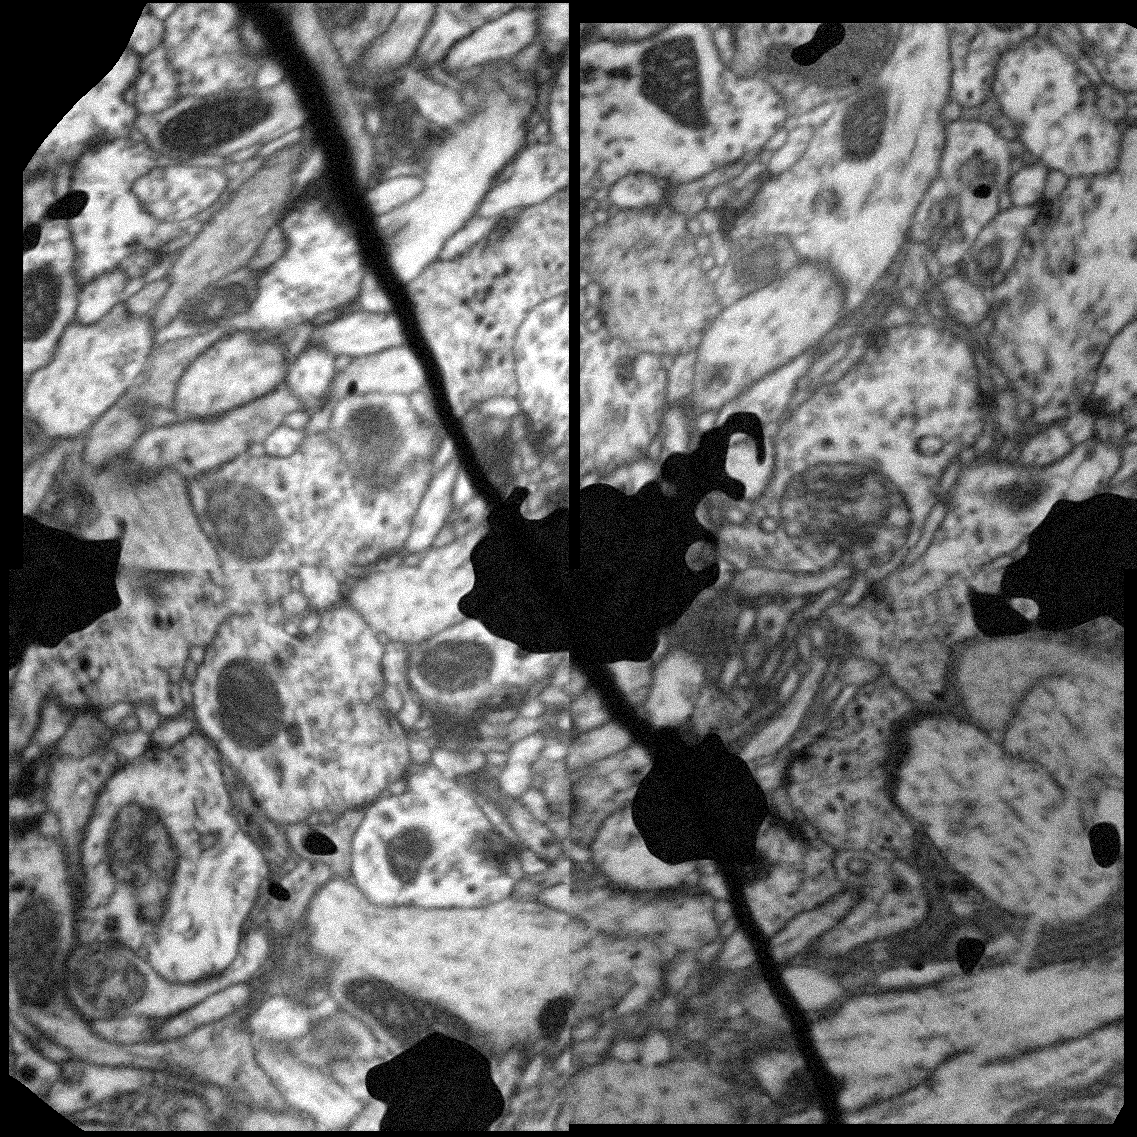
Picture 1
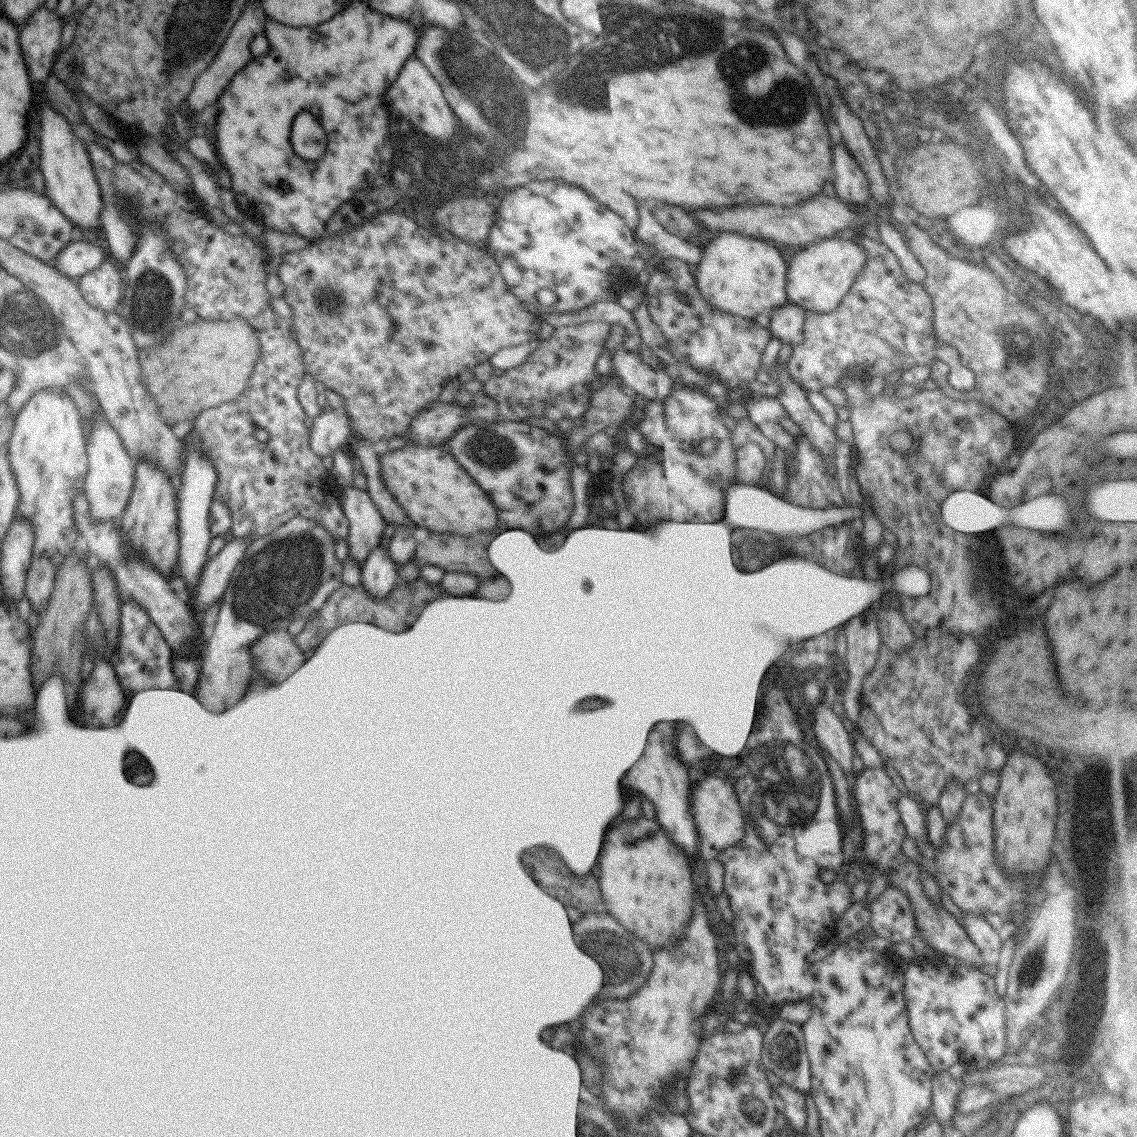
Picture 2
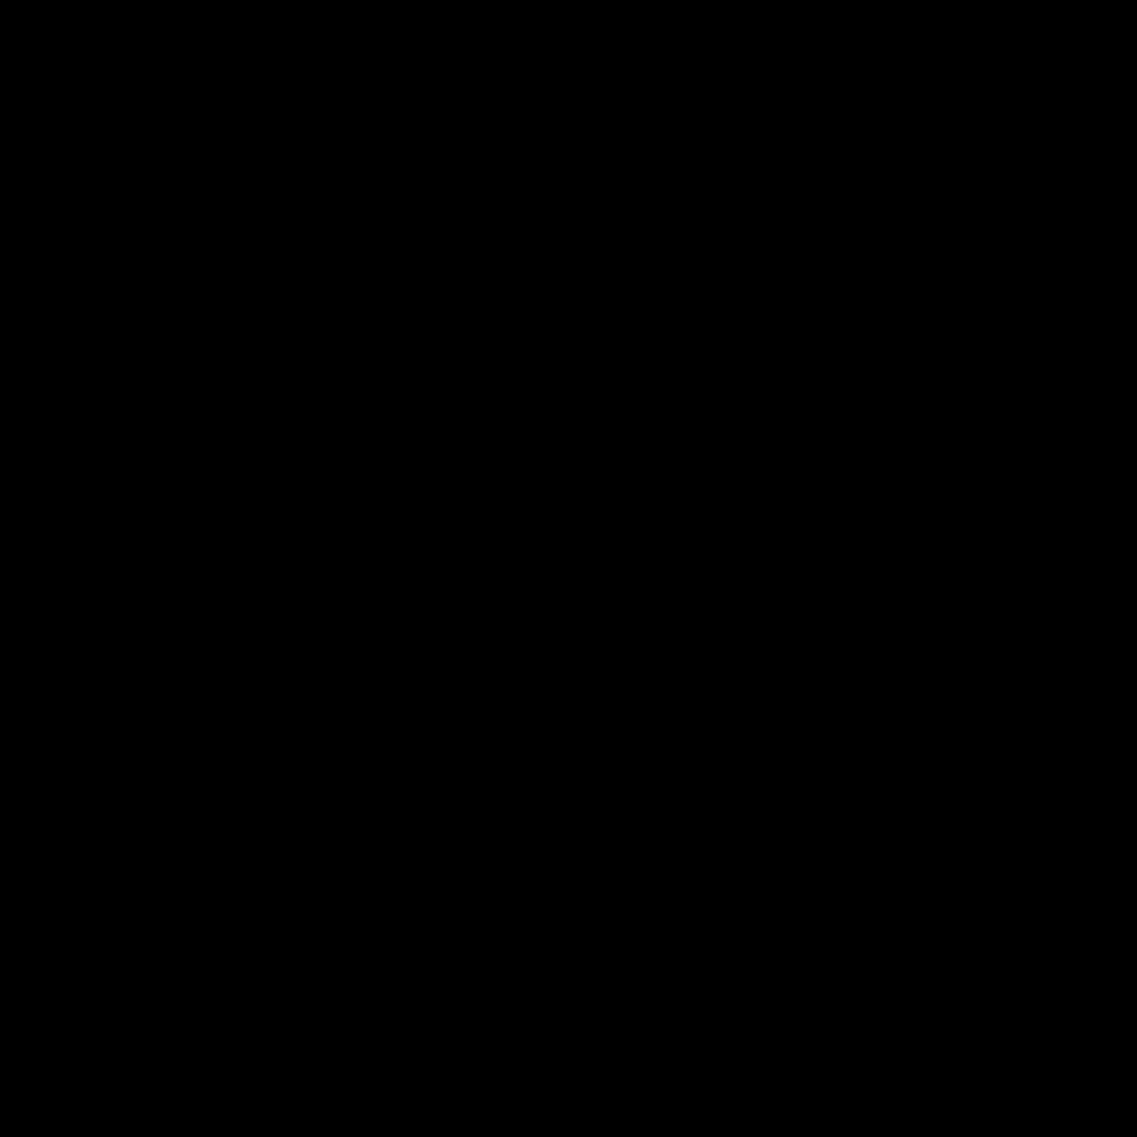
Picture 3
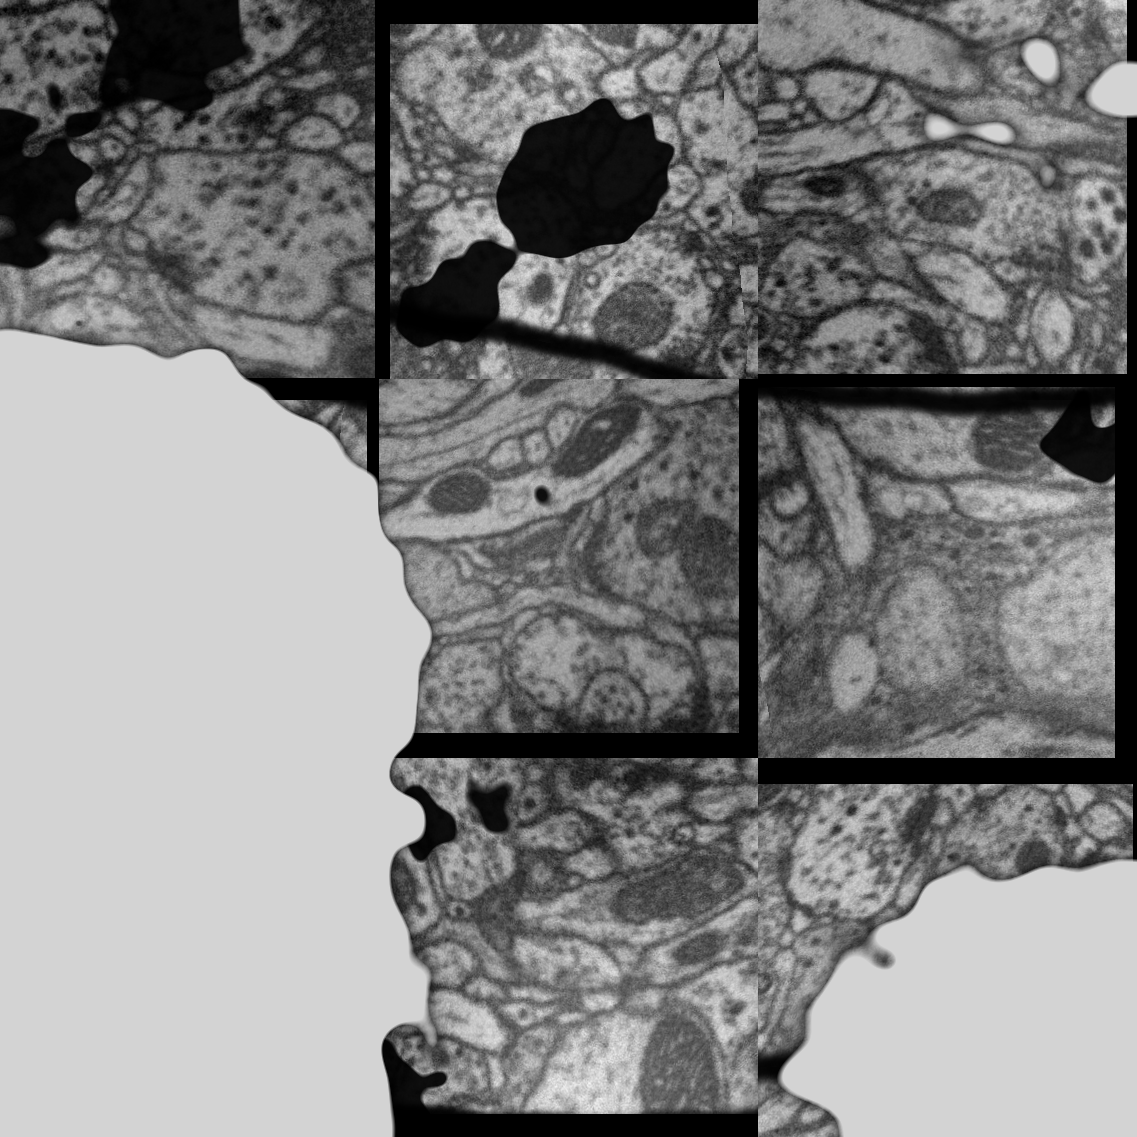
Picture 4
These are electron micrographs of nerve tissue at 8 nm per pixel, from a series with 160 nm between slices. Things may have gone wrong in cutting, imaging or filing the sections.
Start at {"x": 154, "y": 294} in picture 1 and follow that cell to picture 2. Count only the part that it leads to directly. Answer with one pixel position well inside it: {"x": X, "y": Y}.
{"x": 40, "y": 580}

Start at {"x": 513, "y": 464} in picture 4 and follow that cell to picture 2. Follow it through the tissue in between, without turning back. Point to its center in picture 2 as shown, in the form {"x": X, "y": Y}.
{"x": 101, "y": 288}

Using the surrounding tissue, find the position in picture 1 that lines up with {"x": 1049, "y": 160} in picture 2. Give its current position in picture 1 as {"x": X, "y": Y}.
{"x": 866, "y": 1111}

